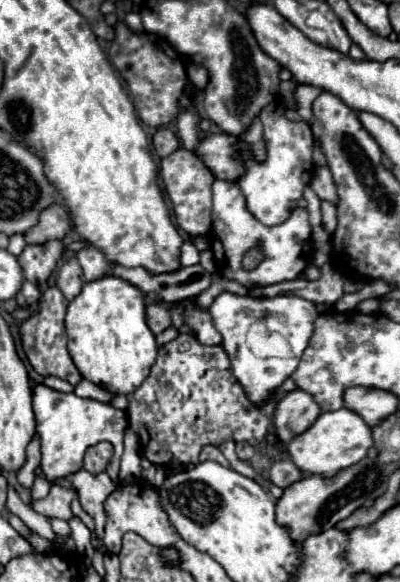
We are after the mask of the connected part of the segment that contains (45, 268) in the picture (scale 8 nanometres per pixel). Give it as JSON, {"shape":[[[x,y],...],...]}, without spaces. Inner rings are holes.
{"shape":[[[48,240],[46,244],[28,244],[18,256],[24,278],[36,284],[46,282],[62,258],[62,252],[64,244],[60,240]]]}

